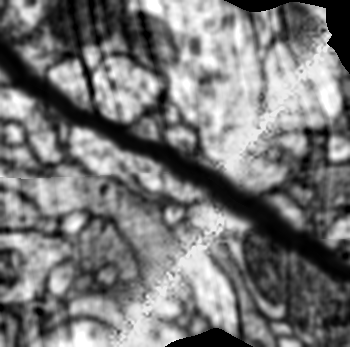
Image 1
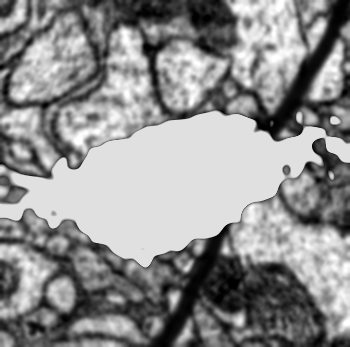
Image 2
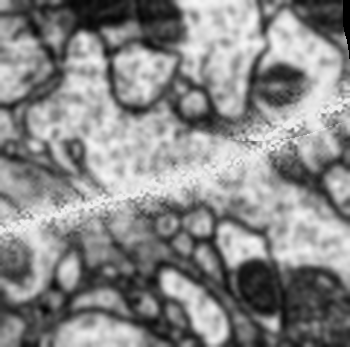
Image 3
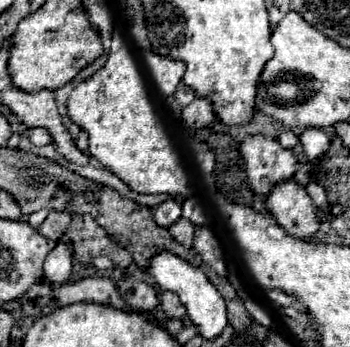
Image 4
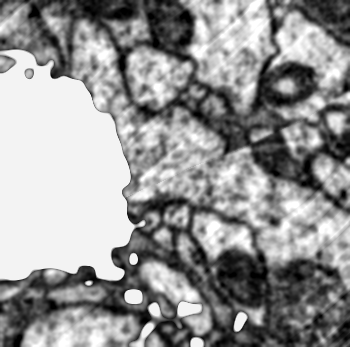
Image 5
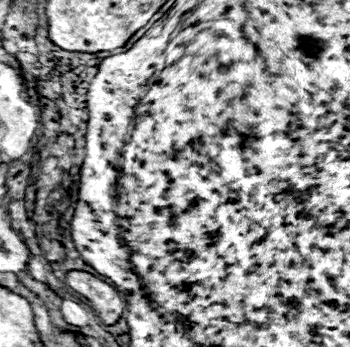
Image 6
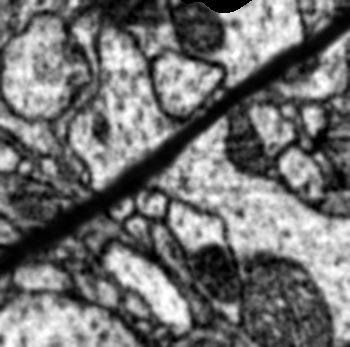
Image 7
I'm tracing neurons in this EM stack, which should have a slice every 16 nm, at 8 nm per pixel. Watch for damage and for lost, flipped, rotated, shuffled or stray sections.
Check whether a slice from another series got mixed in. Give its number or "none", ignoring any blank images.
6

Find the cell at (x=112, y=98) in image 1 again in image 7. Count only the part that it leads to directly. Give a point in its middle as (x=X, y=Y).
(x=182, y=84)

